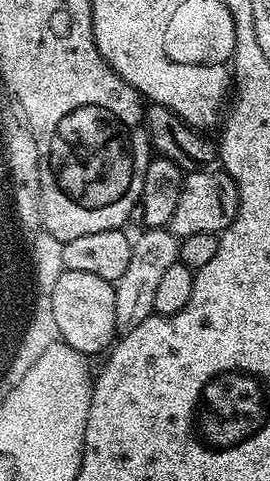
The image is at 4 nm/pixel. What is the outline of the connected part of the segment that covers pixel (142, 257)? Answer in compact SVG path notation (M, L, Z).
M145 228L142 234L135 238L131 260L123 271L123 276L115 283L115 324L118 331L124 332L131 328L139 328L143 320L154 315L155 292L160 278L167 273L171 264L179 261L179 240L168 228Z

